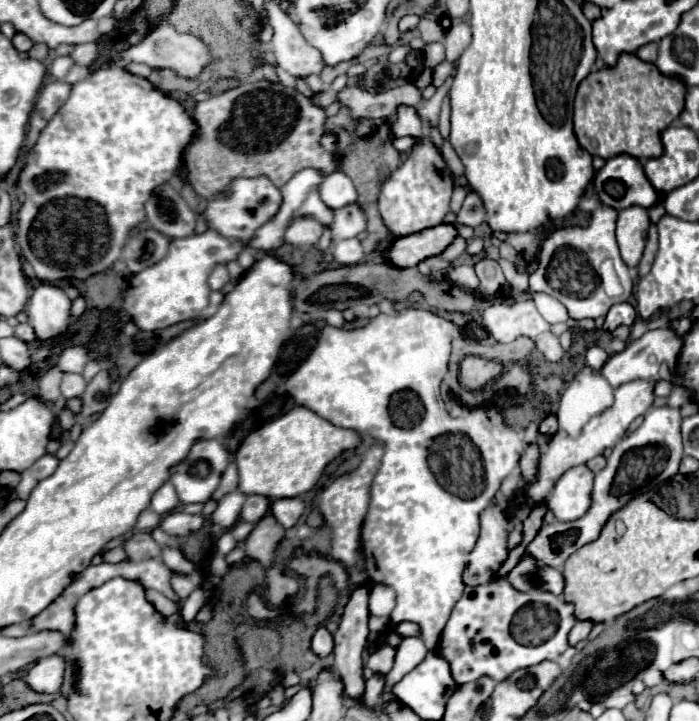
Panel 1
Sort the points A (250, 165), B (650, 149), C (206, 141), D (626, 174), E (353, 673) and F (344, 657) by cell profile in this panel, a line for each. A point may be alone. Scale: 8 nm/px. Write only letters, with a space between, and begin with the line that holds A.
A C
B
D
E F

